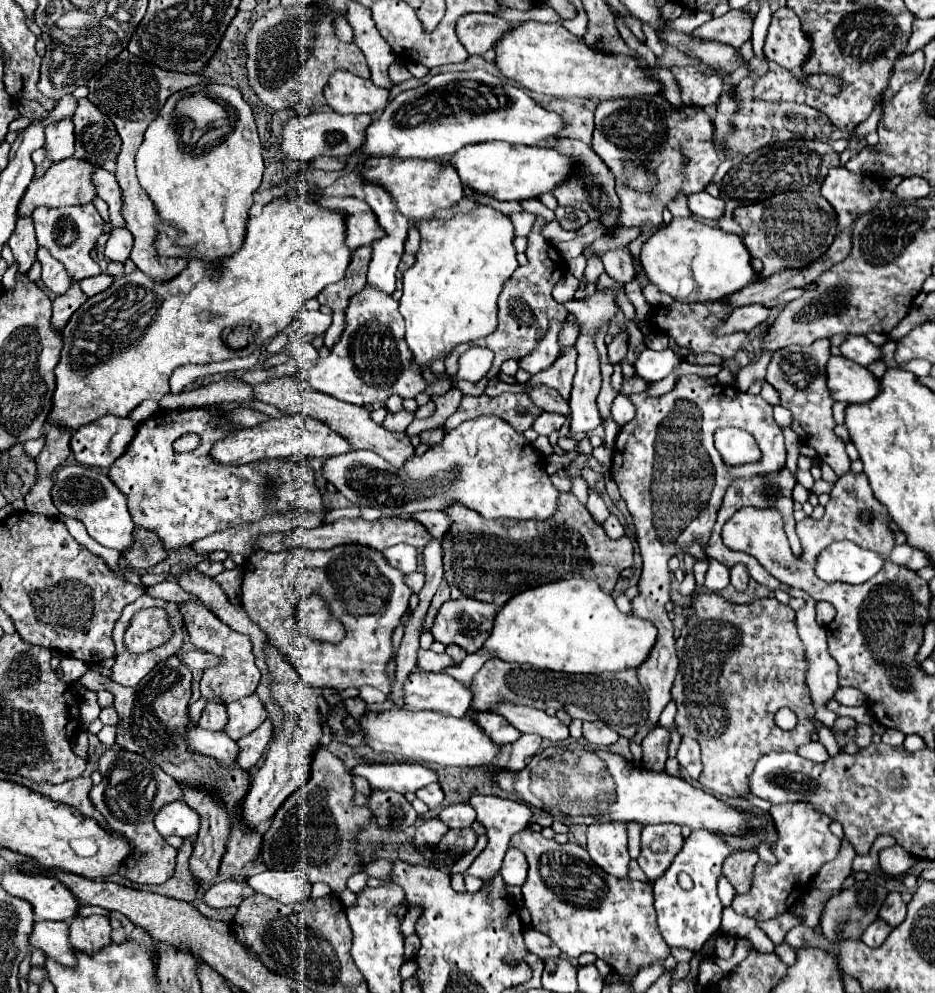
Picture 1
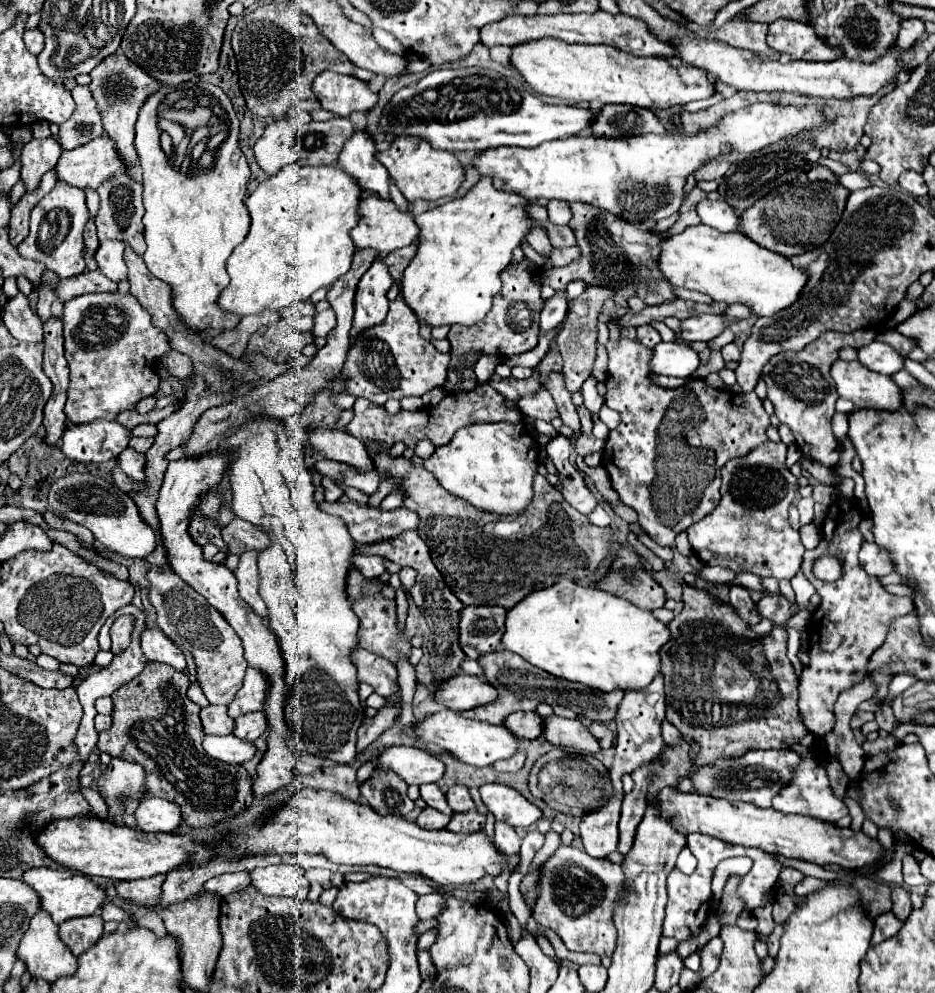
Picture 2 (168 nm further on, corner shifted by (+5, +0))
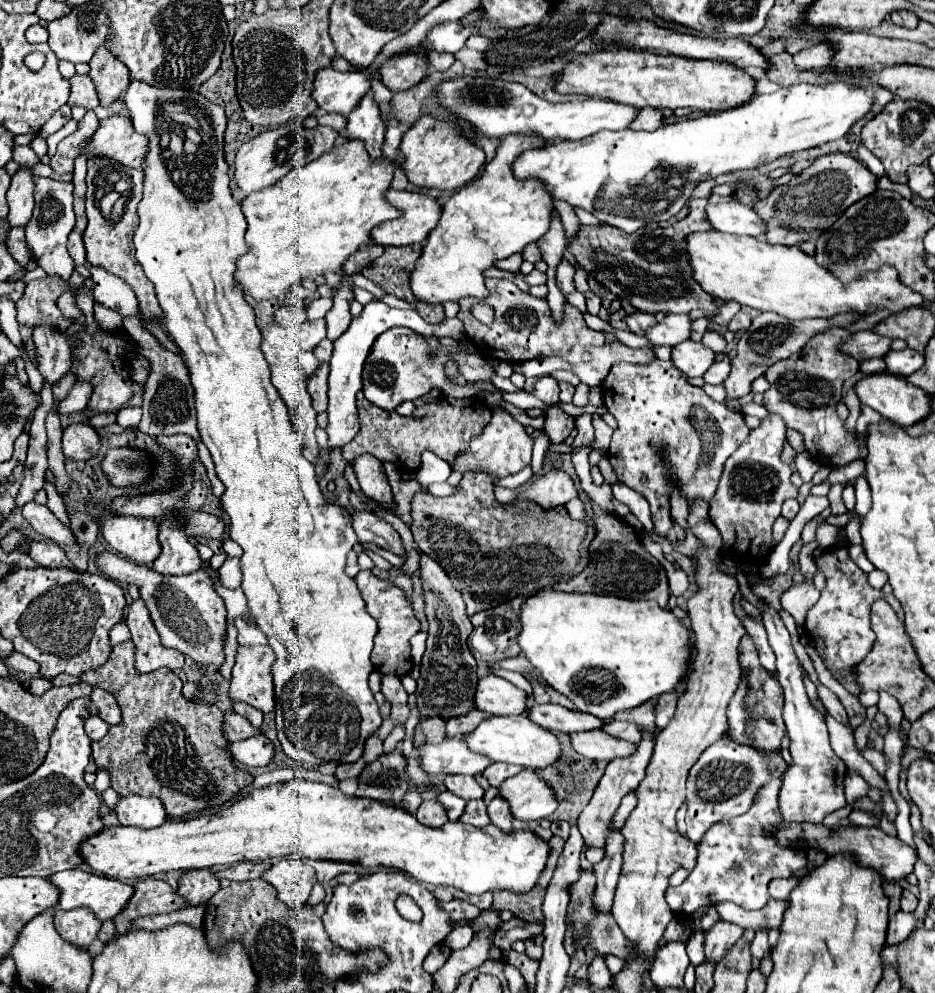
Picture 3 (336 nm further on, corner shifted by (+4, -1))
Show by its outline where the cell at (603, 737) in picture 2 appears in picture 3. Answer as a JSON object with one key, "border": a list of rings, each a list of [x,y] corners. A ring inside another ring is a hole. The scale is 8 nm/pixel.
{"border":[[[609,722],[603,726],[603,732],[607,732],[609,736],[615,736],[619,740],[627,740],[627,742],[639,742],[641,740],[641,728],[633,722]]]}

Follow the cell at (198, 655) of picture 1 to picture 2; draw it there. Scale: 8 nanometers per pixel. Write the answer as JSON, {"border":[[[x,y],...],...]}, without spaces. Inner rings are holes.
{"border":[[[146,627],[142,631],[140,647],[142,647],[142,653],[144,653],[144,657],[148,661],[166,663],[166,665],[174,667],[176,671],[184,671],[186,669],[184,653],[156,627]]]}

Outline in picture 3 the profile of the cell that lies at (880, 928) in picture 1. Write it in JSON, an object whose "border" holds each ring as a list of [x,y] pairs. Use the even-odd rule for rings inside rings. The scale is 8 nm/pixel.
{"border":[[[897,912],[889,918],[889,928],[887,928],[887,944],[899,944],[903,942],[911,930],[915,928],[915,914],[905,914]]]}

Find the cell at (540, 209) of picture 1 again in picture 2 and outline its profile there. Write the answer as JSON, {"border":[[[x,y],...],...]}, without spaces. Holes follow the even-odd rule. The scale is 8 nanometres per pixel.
{"border":[[[534,223],[534,231],[528,235],[526,243],[528,243],[534,251],[538,251],[540,255],[544,255],[544,257],[548,257],[550,251],[552,251],[550,241],[546,239],[546,231],[542,231],[542,227],[540,227],[538,223]]]}

